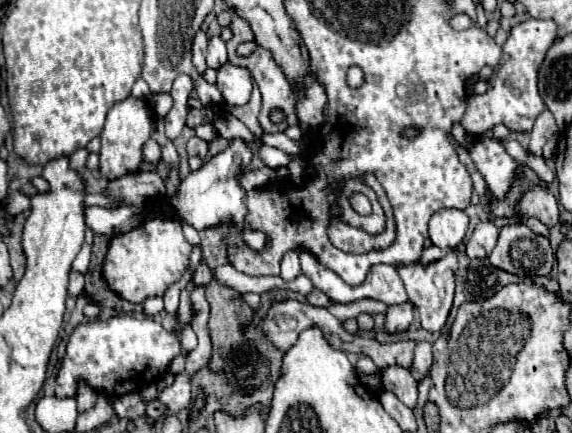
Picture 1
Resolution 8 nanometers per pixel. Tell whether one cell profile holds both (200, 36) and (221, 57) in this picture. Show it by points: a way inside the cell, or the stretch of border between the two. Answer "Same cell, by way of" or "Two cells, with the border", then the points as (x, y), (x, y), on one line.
Two cells, with the border (208, 67), (206, 64), (206, 52), (209, 39)

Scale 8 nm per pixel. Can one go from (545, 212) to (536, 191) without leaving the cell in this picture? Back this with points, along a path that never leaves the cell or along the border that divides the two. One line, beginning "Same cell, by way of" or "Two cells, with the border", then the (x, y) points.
Same cell, by way of (539, 203)

